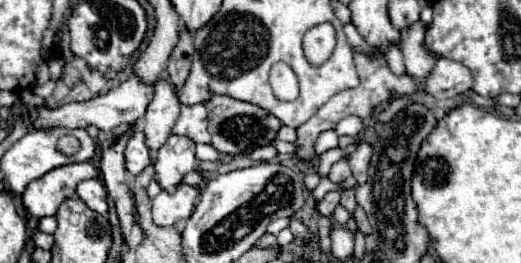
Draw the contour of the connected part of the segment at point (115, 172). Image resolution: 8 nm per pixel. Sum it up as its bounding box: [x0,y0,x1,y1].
[100,124,136,242]

